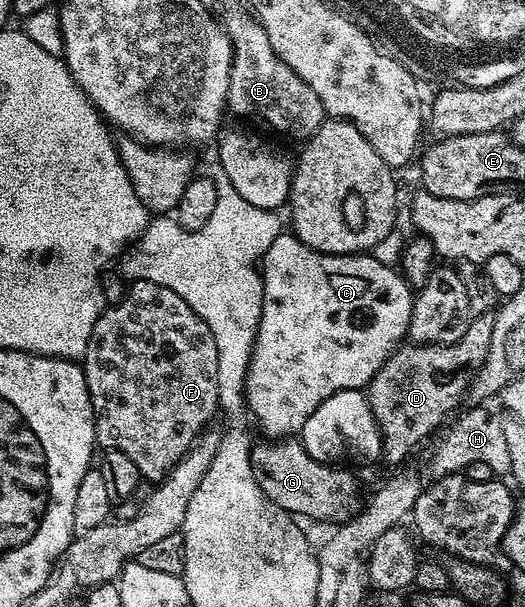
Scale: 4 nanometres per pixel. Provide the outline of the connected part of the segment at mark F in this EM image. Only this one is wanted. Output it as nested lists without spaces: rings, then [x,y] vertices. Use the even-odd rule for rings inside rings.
[[[141,280],[132,283],[132,285],[132,288],[127,292],[127,297],[116,308],[108,307],[93,326],[93,334],[89,338],[85,354],[81,358],[81,367],[85,374],[85,382],[95,415],[95,438],[98,447],[126,454],[133,462],[133,466],[137,466],[140,477],[144,481],[158,482],[171,471],[175,464],[181,462],[183,455],[195,445],[195,441],[210,425],[207,423],[214,418],[215,412],[220,411],[219,395],[217,394],[217,342],[213,342],[213,334],[209,330],[209,326],[205,326],[205,322],[188,306],[185,298],[181,298],[181,294],[173,294],[173,290],[169,290],[165,286],[157,286],[148,280]]]

